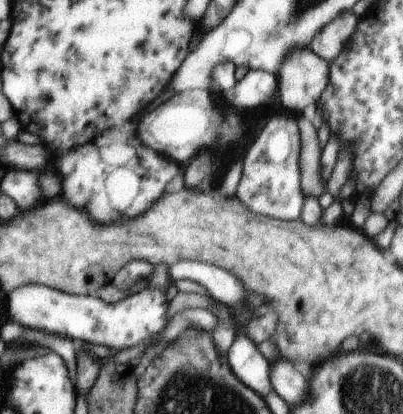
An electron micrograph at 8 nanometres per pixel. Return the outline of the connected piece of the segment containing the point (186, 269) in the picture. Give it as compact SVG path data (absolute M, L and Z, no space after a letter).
M180 260L169 266L170 278L173 281L189 279L205 286L211 296L215 296L217 302L223 302L237 310L239 320L247 320L249 314L243 310L243 296L245 288L229 271L221 270L218 266L211 266L202 262L192 260Z

